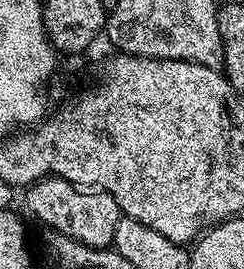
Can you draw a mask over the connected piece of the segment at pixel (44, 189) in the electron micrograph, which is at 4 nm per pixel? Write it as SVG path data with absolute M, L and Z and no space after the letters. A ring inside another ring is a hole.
M43 177L27 186L25 193L29 211L42 224L49 225L53 234L61 233L91 249L107 249L112 245L122 214L108 193L79 188L61 177Z

